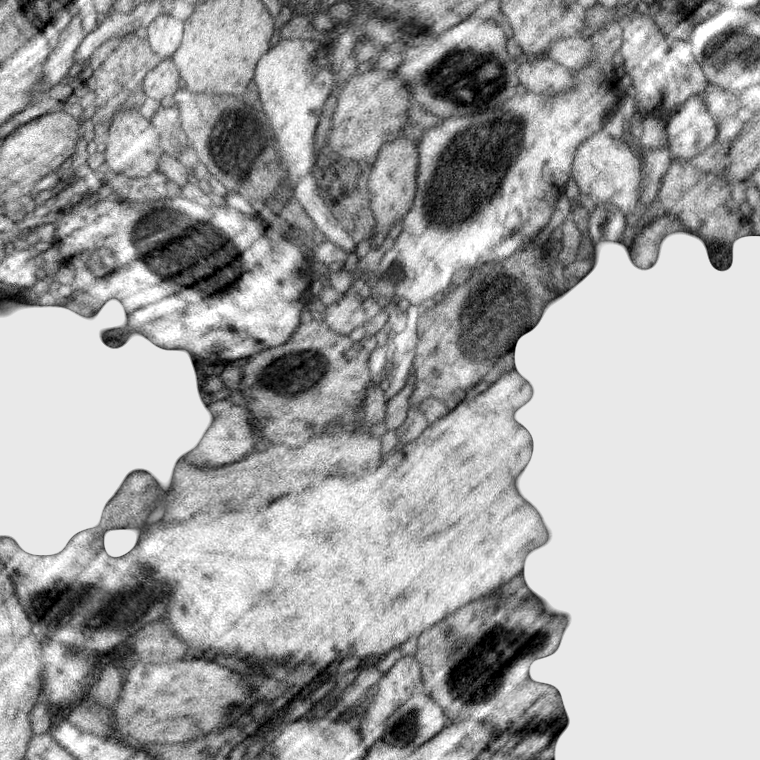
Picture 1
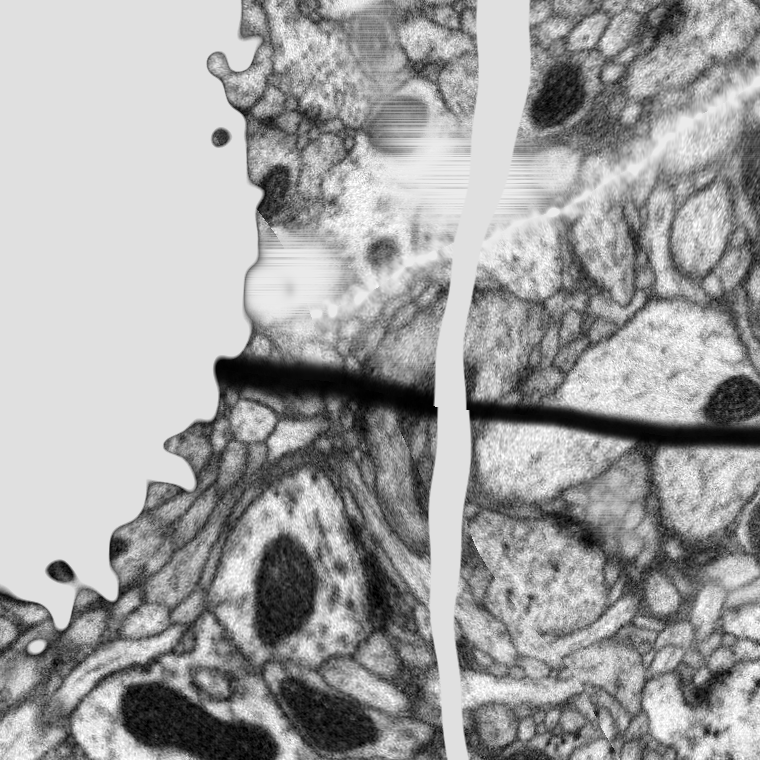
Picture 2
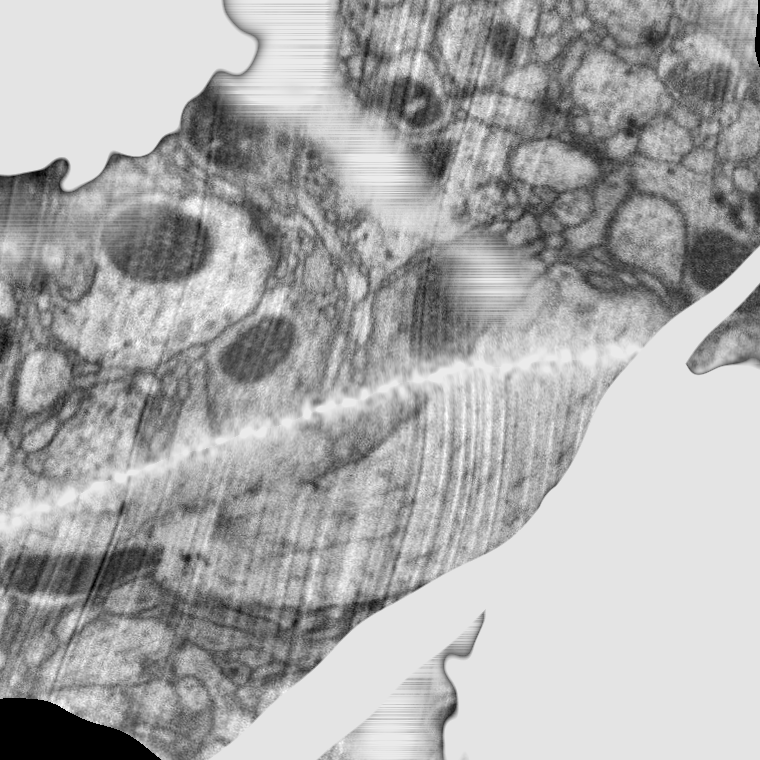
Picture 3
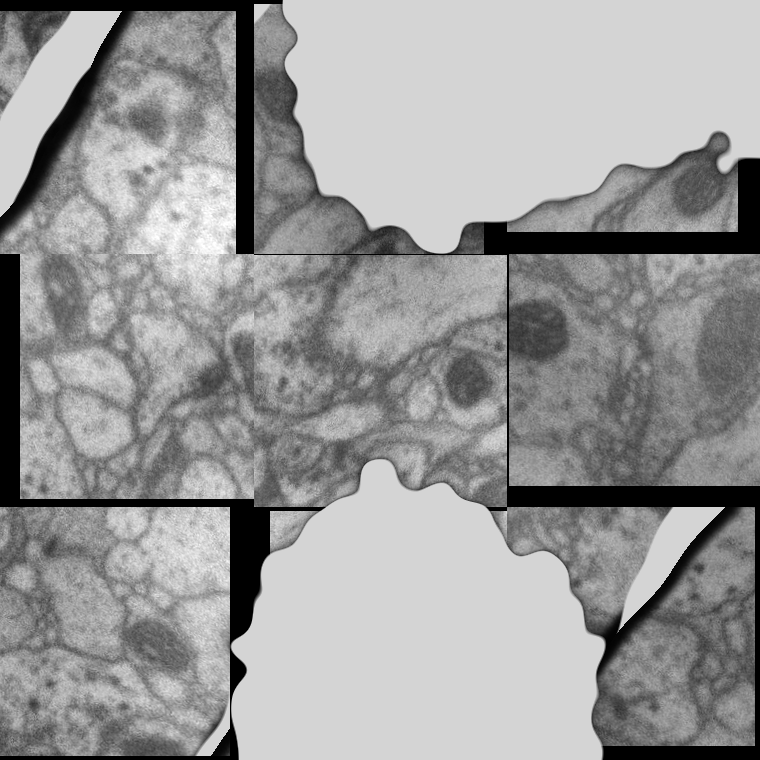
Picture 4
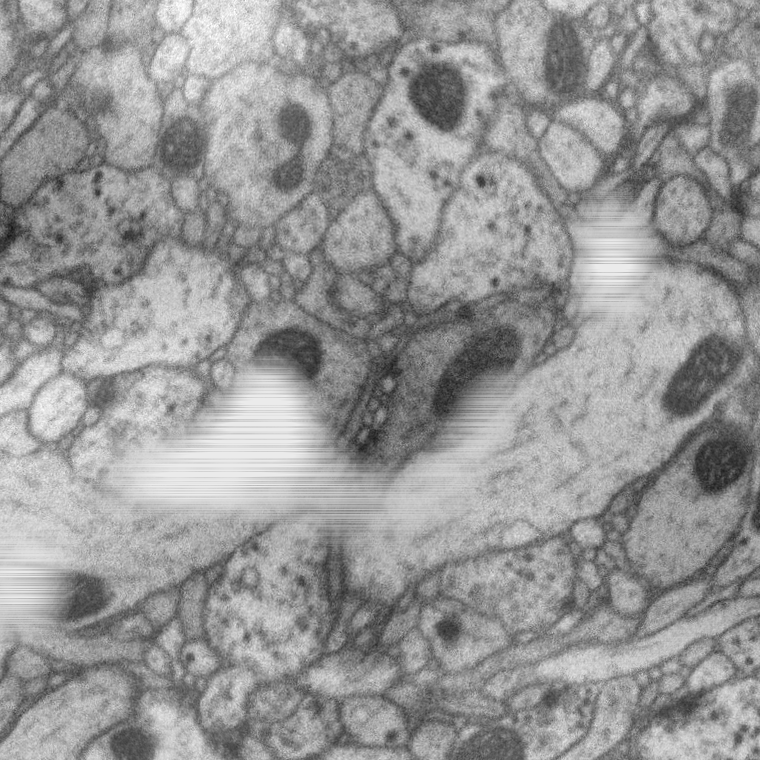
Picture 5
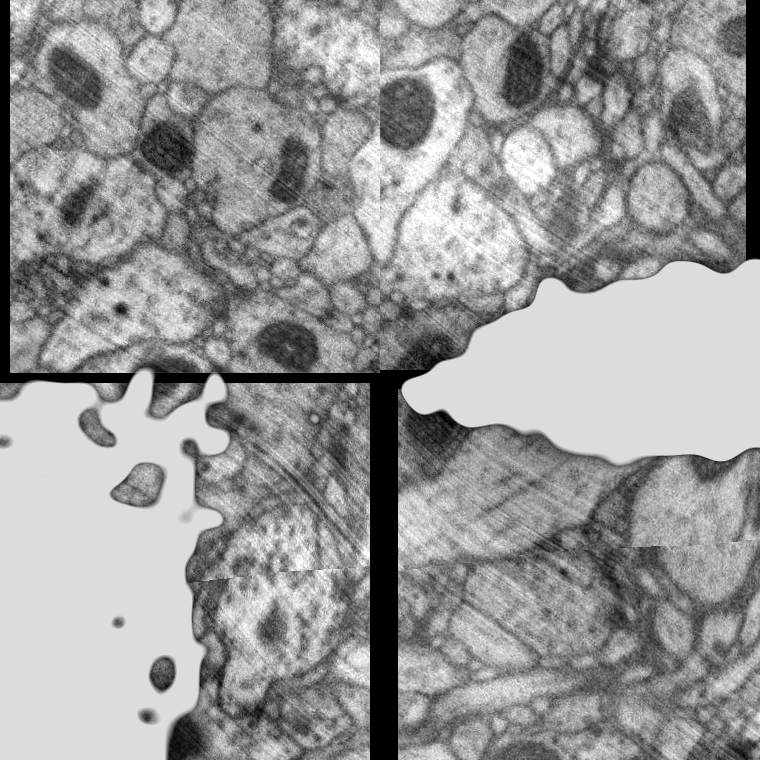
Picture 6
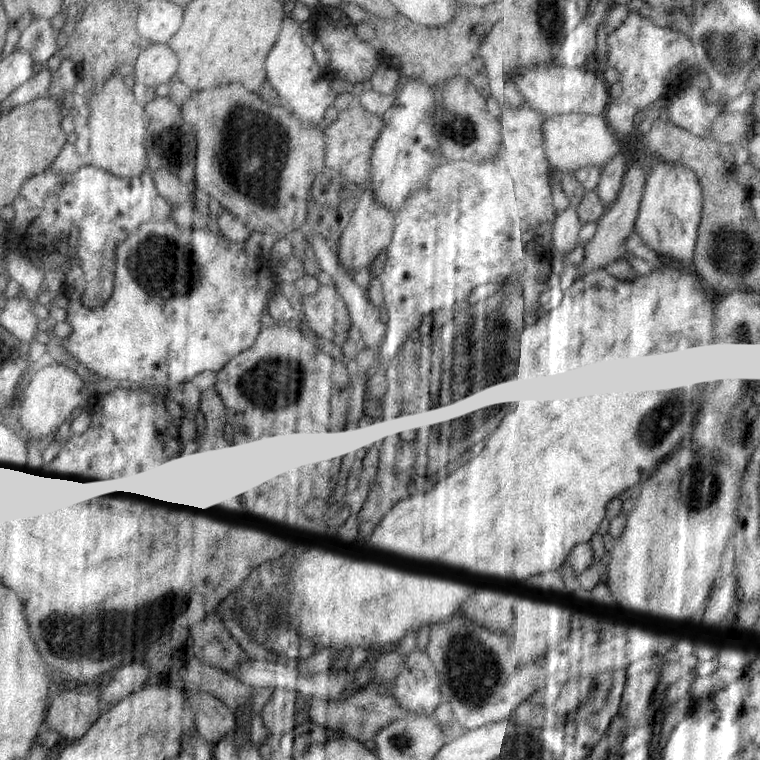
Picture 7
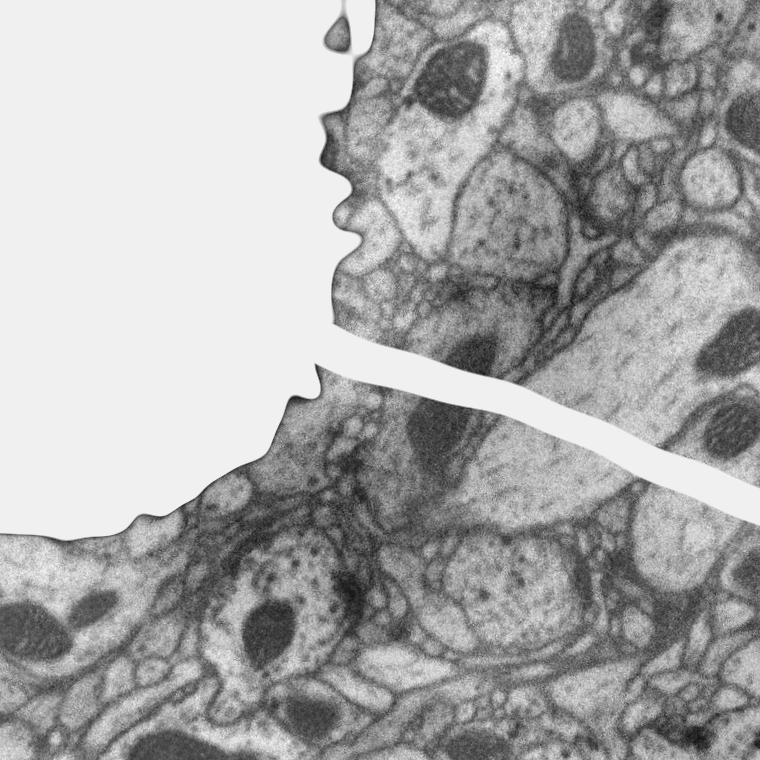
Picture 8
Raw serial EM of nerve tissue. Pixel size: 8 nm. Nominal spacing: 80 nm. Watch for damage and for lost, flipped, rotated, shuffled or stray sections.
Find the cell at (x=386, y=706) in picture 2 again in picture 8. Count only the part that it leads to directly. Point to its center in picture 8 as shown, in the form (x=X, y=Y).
(x=374, y=699)

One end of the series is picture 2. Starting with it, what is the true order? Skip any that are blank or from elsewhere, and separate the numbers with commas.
2, 8, 6, 5, 4, 7, 3, 1

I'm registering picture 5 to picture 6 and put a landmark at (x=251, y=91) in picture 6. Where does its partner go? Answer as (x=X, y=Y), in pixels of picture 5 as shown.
(x=260, y=67)

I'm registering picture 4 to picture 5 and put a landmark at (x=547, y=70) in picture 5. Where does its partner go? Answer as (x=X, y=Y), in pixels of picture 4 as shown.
(x=49, y=316)

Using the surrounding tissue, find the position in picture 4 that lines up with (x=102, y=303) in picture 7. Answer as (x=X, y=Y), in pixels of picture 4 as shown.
(x=607, y=528)

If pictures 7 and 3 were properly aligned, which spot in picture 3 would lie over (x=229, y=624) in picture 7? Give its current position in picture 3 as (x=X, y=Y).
(x=198, y=577)

